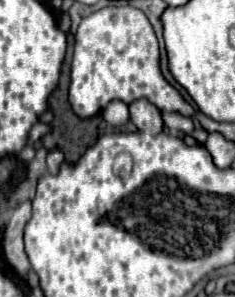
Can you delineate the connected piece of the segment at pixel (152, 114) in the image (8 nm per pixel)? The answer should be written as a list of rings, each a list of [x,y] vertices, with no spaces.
[[[137,99],[137,101],[129,103],[129,115],[139,131],[145,131],[151,135],[157,135],[163,131],[161,111],[147,99]]]

